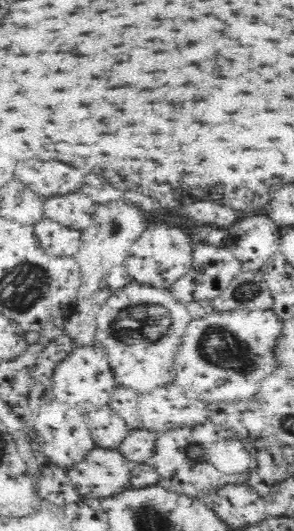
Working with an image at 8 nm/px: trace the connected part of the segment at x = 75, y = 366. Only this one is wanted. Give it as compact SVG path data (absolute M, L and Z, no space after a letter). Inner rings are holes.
M100 344L91 346L75 346L74 351L65 357L63 362L58 364L52 376L52 386L55 398L65 402L81 402L89 406L103 406L113 400L113 392L117 390L119 382L113 374L111 358L108 356L106 349Z

